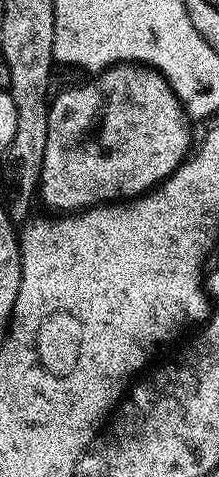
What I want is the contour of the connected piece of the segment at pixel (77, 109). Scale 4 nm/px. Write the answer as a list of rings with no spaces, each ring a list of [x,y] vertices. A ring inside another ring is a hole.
[[[124,65],[111,66],[107,70],[100,71],[90,82],[85,82],[82,86],[73,86],[70,90],[65,90],[61,95],[54,97],[49,104],[49,119],[47,120],[47,148],[43,151],[43,168],[41,169],[41,184],[39,187],[39,198],[50,206],[53,212],[80,212],[89,209],[90,206],[104,206],[116,203],[118,200],[132,200],[156,187],[165,181],[169,175],[177,171],[177,167],[185,161],[190,153],[189,146],[189,125],[191,119],[188,114],[180,109],[165,110],[165,98],[157,94],[156,86],[159,78],[156,73],[146,73],[145,86],[129,86],[125,90],[125,70]]]

